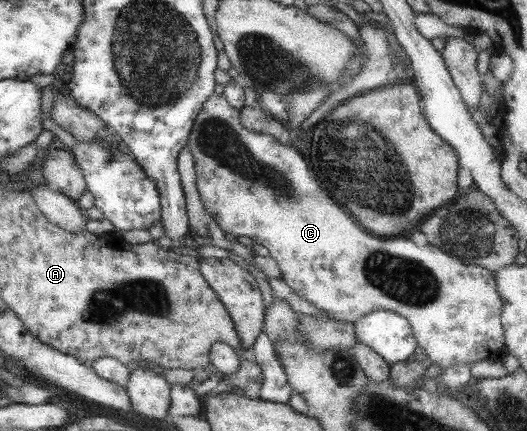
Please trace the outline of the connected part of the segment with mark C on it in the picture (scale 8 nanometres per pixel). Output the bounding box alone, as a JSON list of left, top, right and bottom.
[188,94,503,369]

